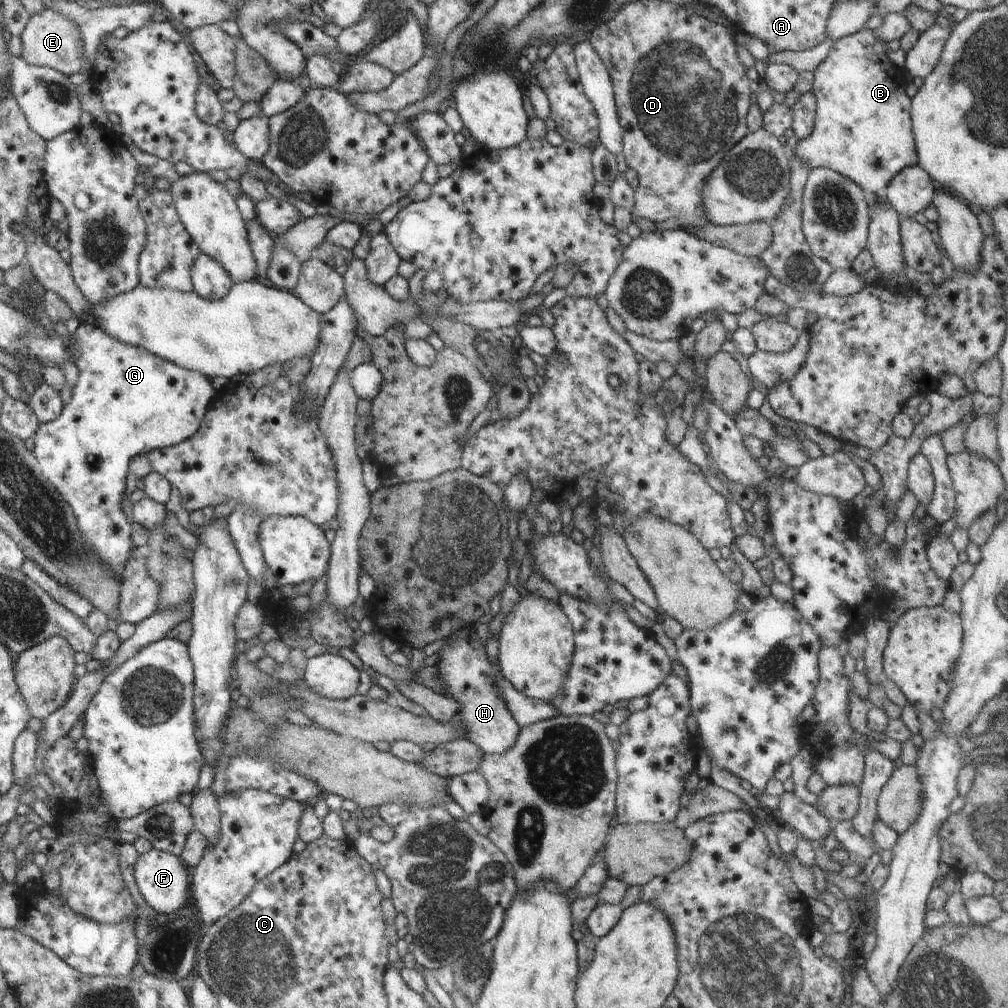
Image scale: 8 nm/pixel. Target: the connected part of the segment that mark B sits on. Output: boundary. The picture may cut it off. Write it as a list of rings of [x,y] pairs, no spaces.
[[[867,28],[854,35],[849,35],[848,37],[833,42],[833,48],[829,51],[828,57],[813,72],[814,85],[811,92],[815,97],[817,110],[815,111],[815,122],[812,133],[807,138],[800,139],[793,151],[795,158],[805,166],[811,169],[819,167],[830,168],[846,176],[849,180],[852,180],[863,191],[868,191],[869,193],[873,193],[876,197],[882,198],[886,196],[886,188],[888,188],[888,184],[898,172],[901,172],[904,168],[917,166],[919,164],[916,142],[912,132],[911,98],[909,98],[905,92],[904,84],[906,84],[906,82],[904,82],[904,78],[898,74],[900,70],[898,70],[897,66],[889,61],[887,57],[888,51],[889,49],[886,44],[882,44],[873,34],[873,31]]]

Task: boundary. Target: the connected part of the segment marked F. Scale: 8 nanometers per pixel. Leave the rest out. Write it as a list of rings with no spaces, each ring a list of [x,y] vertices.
[[[152,849],[144,854],[139,854],[134,870],[138,888],[152,911],[158,914],[172,914],[172,912],[180,910],[183,904],[188,904],[192,884],[188,870],[180,857]]]

